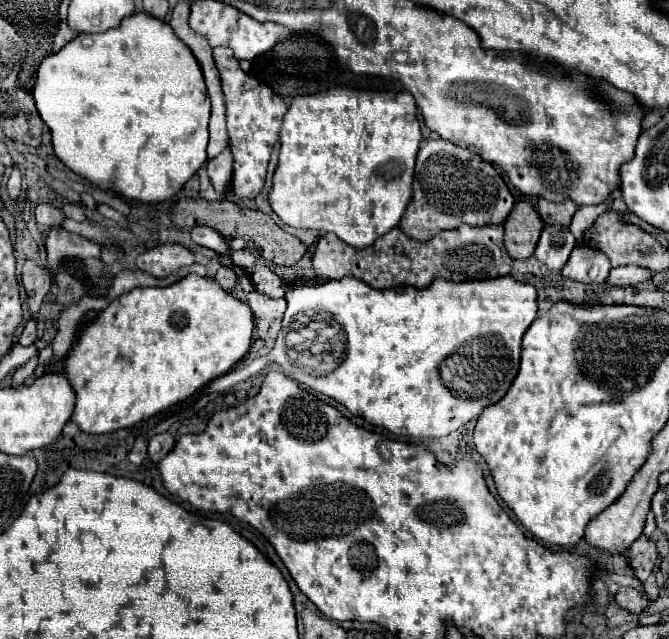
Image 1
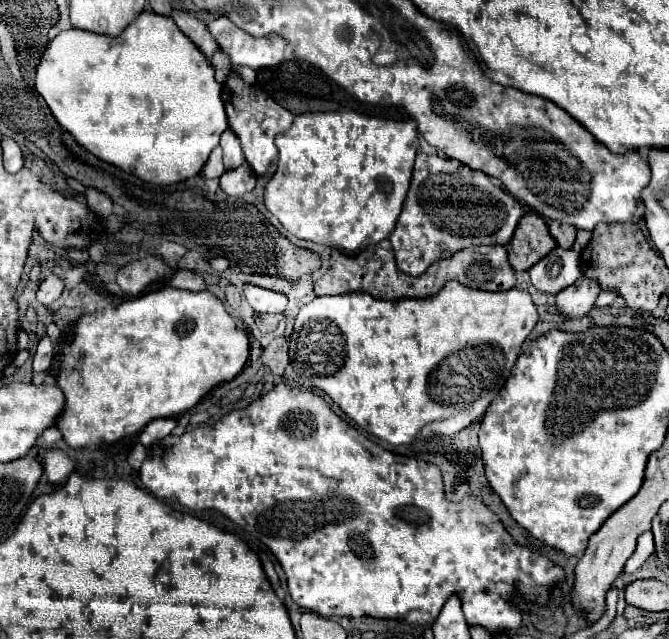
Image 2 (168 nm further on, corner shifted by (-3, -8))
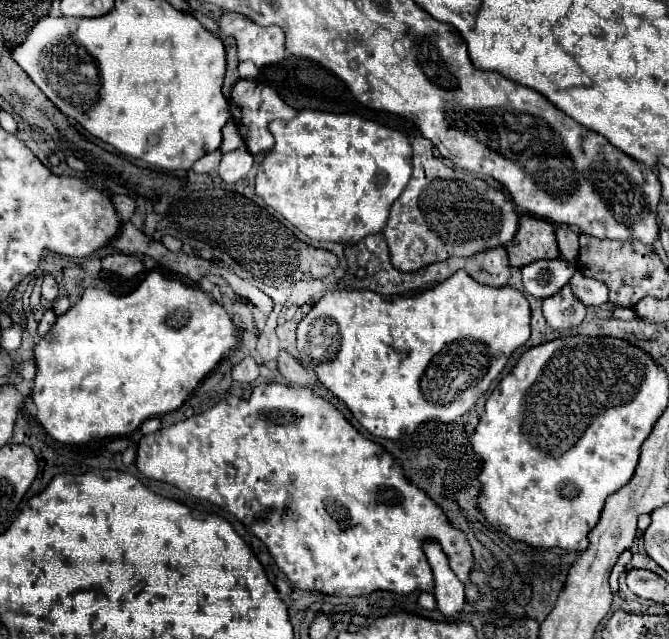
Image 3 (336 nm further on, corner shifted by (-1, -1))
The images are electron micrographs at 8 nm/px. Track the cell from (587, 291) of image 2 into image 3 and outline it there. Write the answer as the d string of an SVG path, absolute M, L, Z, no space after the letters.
M565 286L559 294L543 300L543 316L551 330L567 330L583 322L585 306L575 302L571 288Z

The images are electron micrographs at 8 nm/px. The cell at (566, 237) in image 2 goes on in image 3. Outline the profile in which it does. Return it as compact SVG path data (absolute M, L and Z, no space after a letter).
M567 226L557 228L557 242L559 242L559 254L563 260L567 260L569 264L577 262L579 256L579 240L577 234L571 232Z

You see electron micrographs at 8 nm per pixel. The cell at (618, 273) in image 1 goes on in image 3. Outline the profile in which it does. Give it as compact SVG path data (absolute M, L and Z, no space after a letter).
M579 270L571 276L569 286L571 286L571 292L575 294L575 298L579 302L583 302L585 306L601 306L609 300L607 286L603 286L603 282L599 282L599 280L585 278Z

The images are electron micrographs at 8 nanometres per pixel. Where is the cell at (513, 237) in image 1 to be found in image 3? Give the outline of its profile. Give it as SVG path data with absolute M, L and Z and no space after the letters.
M525 214L519 220L515 238L505 246L505 250L509 254L509 264L515 268L527 266L535 260L559 258L555 226L547 220Z

